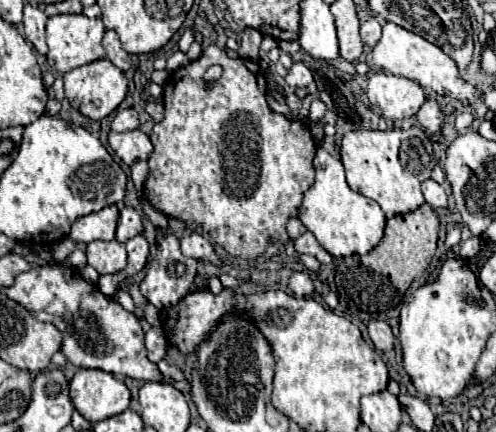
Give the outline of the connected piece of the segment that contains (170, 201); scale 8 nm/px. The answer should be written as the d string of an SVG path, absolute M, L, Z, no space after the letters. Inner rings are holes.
M210 43L198 59L170 73L162 95L166 117L150 133L154 153L148 159L150 171L144 183L146 201L164 215L186 221L188 231L206 231L230 255L244 259L260 257L270 245L270 239L278 239L282 245L290 241L286 223L290 217L298 217L302 193L314 183L312 159L316 143L308 125L274 113L266 103L266 94L265 72L257 62L242 57L232 59L226 55L226 49ZM210 65L220 65L222 77L206 91L202 75Z

